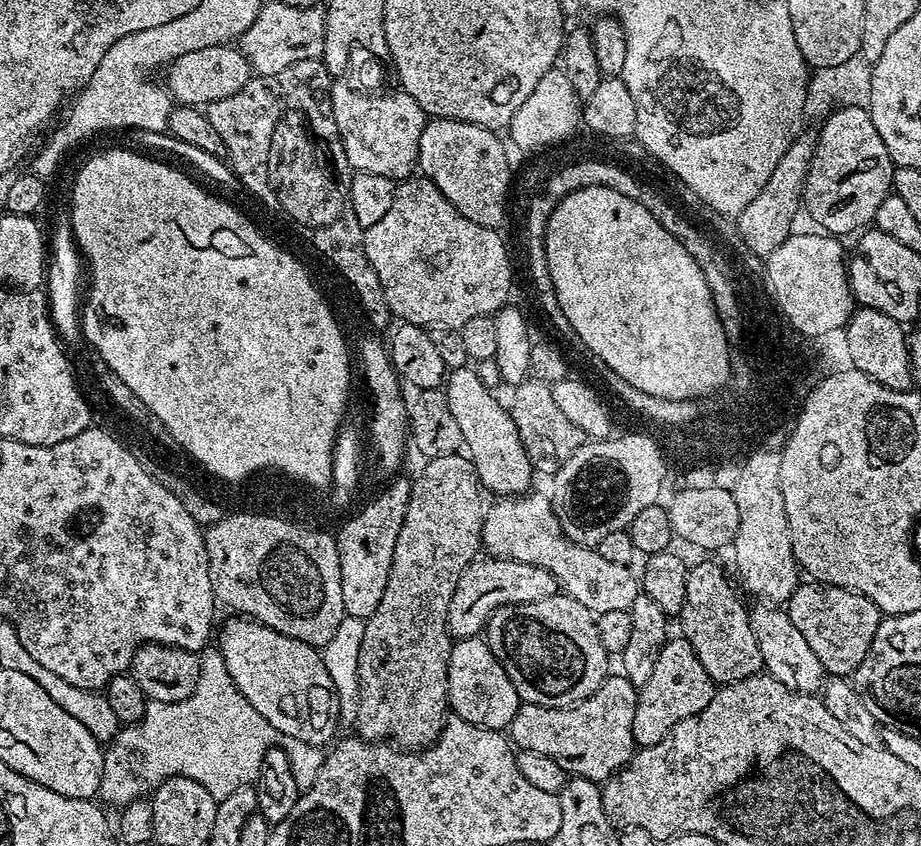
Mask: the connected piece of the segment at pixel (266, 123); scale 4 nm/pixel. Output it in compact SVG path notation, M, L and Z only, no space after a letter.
M323 59L294 62L294 66L286 66L273 76L253 75L246 86L238 90L238 94L230 94L230 98L218 98L218 102L207 104L208 124L214 126L228 152L231 148L240 148L240 152L244 152L244 128L252 132L252 128L260 124L256 132L266 132L272 128L272 118L266 118L266 114L276 114L276 110L290 112L296 108L312 108L312 112L320 112L324 104L332 104L333 83L334 77L328 73Z

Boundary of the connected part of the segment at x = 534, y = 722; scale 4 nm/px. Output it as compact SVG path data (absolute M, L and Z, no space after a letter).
M612 674L594 695L566 708L547 708L537 704L521 703L510 725L511 743L517 749L546 754L546 758L554 758L554 762L558 762L558 766L562 766L564 771L572 776L581 776L597 782L611 781L625 764L632 763L632 757L638 751L634 738L637 695L638 688L631 684L623 674Z

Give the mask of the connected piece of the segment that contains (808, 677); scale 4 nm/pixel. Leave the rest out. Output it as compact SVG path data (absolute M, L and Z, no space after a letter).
M755 601L753 605L749 607L748 621L758 638L763 669L767 675L798 692L814 694L821 691L826 682L824 667L815 657L814 650L807 645L806 638L790 620L787 609L768 601Z

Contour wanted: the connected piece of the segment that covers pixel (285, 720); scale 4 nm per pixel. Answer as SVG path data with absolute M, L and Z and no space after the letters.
M228 620L224 629L219 629L218 650L226 662L230 678L238 690L266 718L266 722L277 733L289 736L292 740L301 740L304 744L324 744L336 732L338 725L338 692L332 685L332 675L324 663L323 655L306 642L295 640L282 632L275 632L267 623L252 620Z

